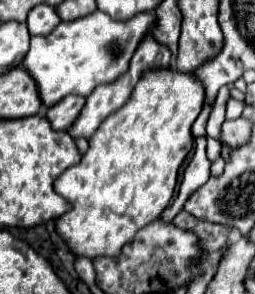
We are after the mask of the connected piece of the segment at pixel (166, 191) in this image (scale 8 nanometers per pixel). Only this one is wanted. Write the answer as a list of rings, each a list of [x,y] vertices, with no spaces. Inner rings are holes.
[[[166,68],[166,70],[150,70],[150,72],[146,72],[144,78],[136,84],[136,88],[134,88],[130,100],[128,100],[116,114],[108,116],[108,118],[100,124],[100,128],[92,134],[92,138],[90,138],[90,148],[88,148],[88,152],[82,156],[80,164],[68,168],[68,170],[66,170],[60,178],[56,178],[56,182],[54,182],[54,190],[56,190],[62,198],[66,198],[66,202],[70,204],[70,210],[68,210],[66,214],[62,214],[62,216],[56,220],[54,226],[56,226],[56,232],[62,236],[64,244],[68,246],[68,250],[70,250],[76,258],[78,258],[78,256],[86,256],[86,258],[94,260],[94,258],[98,258],[98,256],[120,256],[122,246],[126,246],[128,242],[132,242],[134,234],[136,234],[142,226],[148,226],[150,222],[154,222],[154,220],[164,212],[164,208],[170,204],[170,198],[172,198],[172,194],[174,194],[178,168],[182,166],[186,154],[190,152],[190,148],[192,148],[192,144],[194,144],[190,128],[192,128],[194,120],[198,118],[202,106],[204,106],[204,88],[202,88],[200,80],[198,80],[194,74],[180,74],[180,72],[174,72],[174,70],[168,70],[168,68]]]

